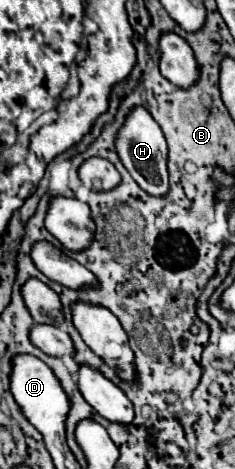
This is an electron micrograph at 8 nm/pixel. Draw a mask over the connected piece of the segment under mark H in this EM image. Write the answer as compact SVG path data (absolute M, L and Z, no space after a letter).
M136 106L132 110L132 114L126 118L124 126L118 132L116 150L118 150L118 156L120 156L122 164L130 172L130 176L136 180L136 184L146 194L158 196L158 198L168 194L170 182L168 182L168 168L166 168L166 160L168 160L166 138L162 134L160 126L156 124L156 120L150 116L150 112L144 106Z

